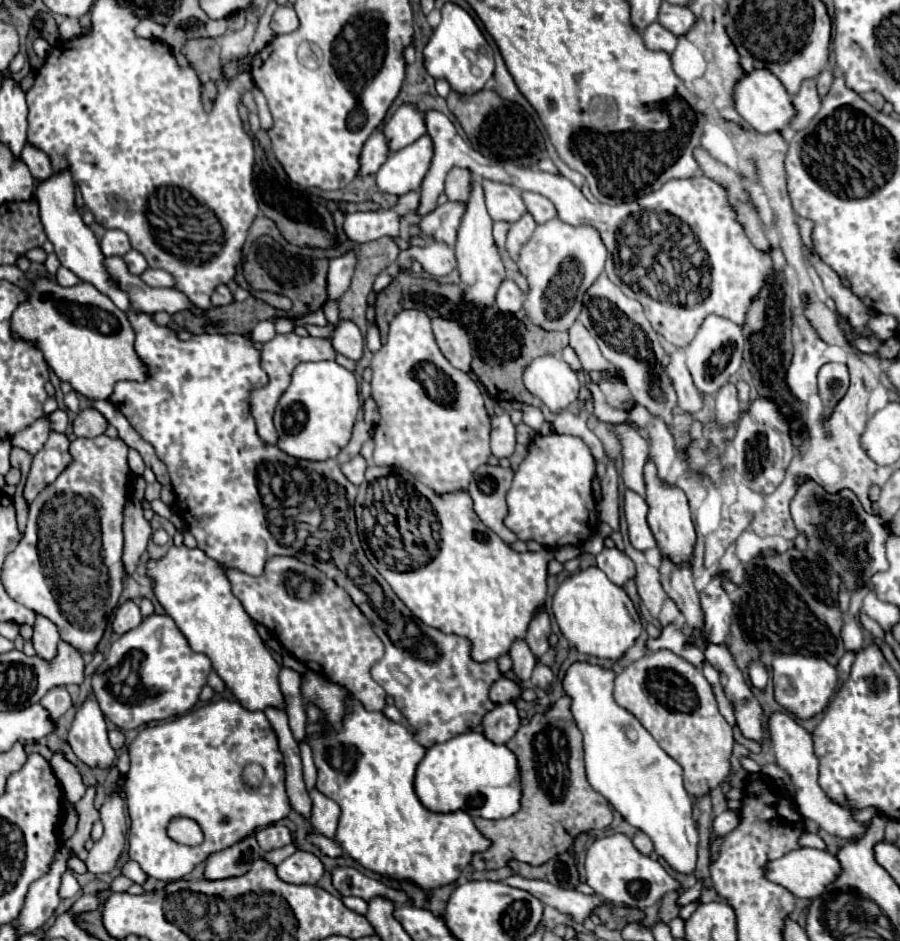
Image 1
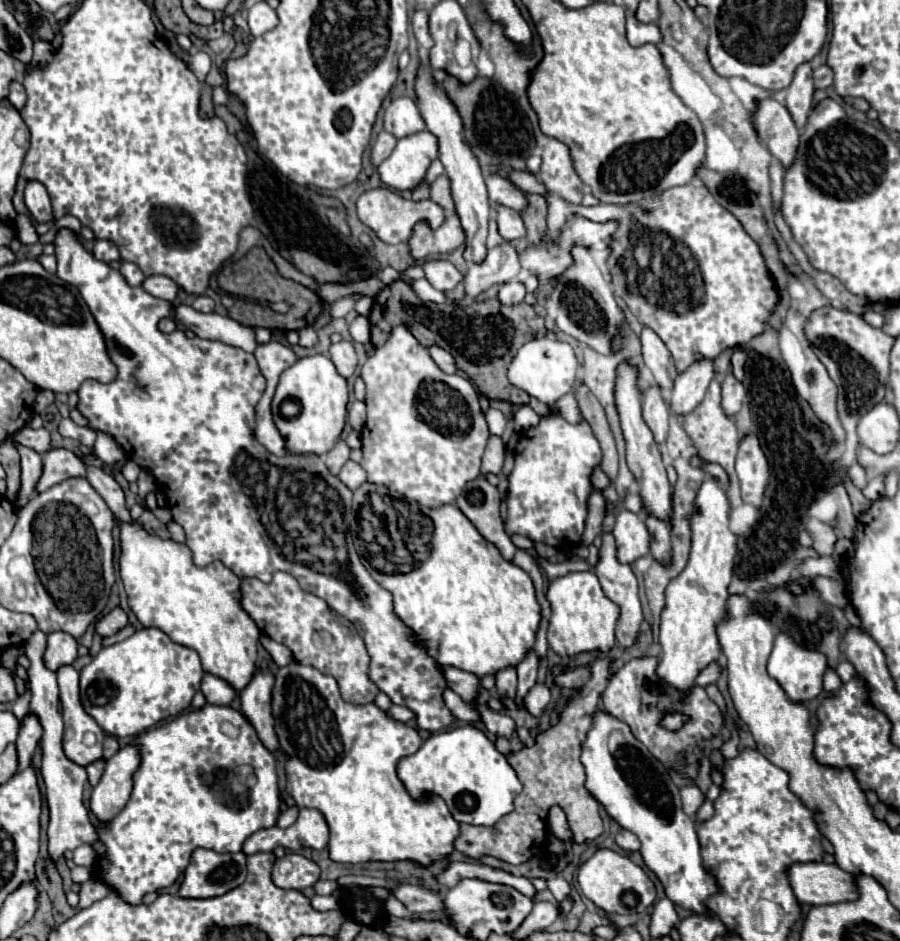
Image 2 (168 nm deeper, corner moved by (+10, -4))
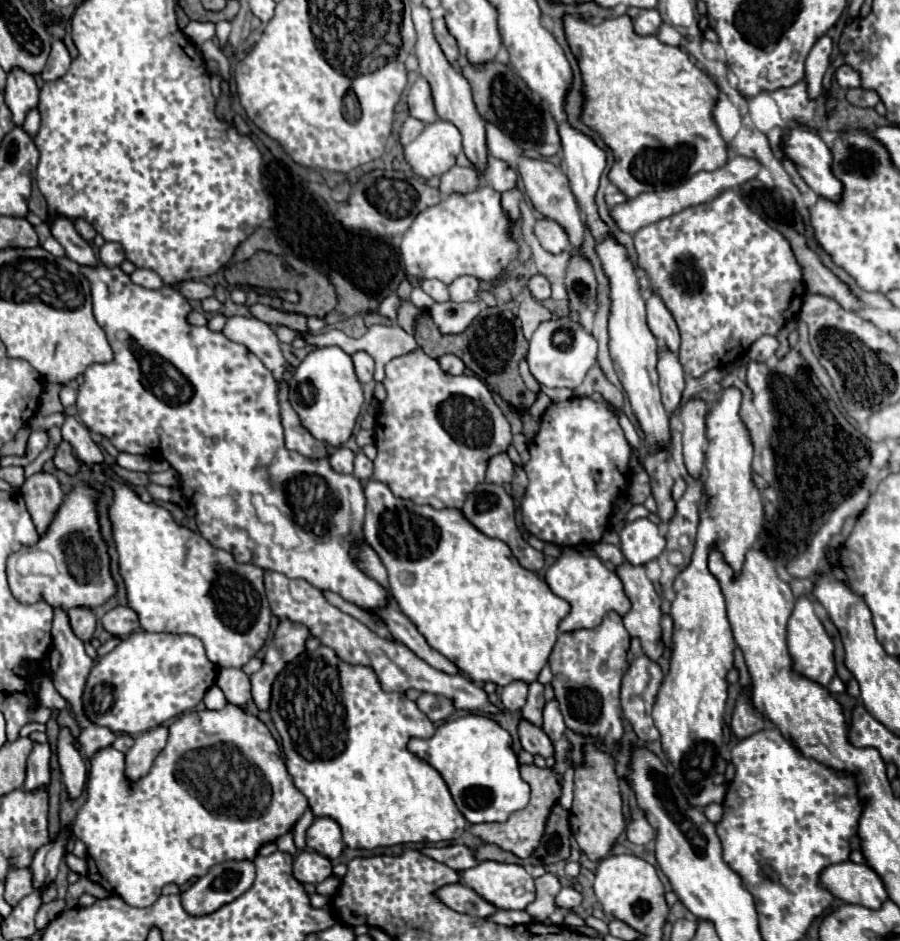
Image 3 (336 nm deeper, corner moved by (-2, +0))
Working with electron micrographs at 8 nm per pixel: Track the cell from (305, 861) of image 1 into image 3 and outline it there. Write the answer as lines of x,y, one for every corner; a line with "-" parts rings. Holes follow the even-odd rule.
302,850
294,858
294,878
298,882
318,884
328,876
332,876
332,862
326,856
314,850

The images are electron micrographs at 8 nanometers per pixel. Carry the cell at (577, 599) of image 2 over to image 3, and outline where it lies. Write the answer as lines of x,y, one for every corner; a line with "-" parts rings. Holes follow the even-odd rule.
564,548
560,558
546,570
544,582
550,586
550,590
570,602
572,610
570,614
560,622
560,632
572,632
578,628
594,628
602,622
602,616
610,610
618,614
626,614
630,610
630,600
624,594
624,586
620,578
608,570
602,560
594,553
574,552
570,548

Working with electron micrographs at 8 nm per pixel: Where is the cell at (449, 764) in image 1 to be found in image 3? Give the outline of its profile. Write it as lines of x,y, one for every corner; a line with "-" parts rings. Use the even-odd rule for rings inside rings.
468,714
444,722
436,728
432,738
410,738
408,750
440,772
458,810
470,824
506,822
512,812
528,804
530,786
520,776
512,738
488,716

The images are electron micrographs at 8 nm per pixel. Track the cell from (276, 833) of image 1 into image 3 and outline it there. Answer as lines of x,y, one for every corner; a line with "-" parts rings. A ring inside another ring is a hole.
316,818
306,832
306,840
310,850
330,860
336,860
344,850
340,826
332,818

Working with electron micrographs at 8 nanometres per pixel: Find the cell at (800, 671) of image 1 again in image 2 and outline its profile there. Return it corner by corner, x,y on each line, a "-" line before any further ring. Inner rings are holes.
776,634
768,670
770,670
772,678
778,678
778,684
782,686
782,690
786,690
786,694
790,694
790,698
794,698
794,702
808,702
822,692
822,676
826,670
826,656
798,646
788,634

